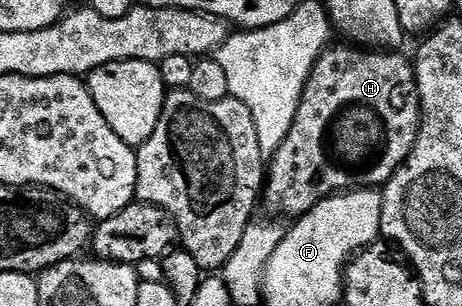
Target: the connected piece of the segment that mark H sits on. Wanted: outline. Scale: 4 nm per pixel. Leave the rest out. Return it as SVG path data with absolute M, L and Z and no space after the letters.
M350 44L341 45L338 47L335 45L333 48L327 49L318 57L318 62L312 68L312 72L306 81L306 87L296 112L296 120L292 124L288 136L284 136L284 144L280 144L278 151L269 159L268 169L264 174L264 206L267 206L274 213L271 215L281 216L283 219L297 220L312 208L316 208L316 204L320 204L326 198L334 197L335 194L359 188L385 187L391 176L404 165L406 157L412 152L414 145L418 143L418 123L422 120L422 105L418 99L413 61L409 57L407 59L401 58L401 53L398 52L371 52L369 49L355 48Z

